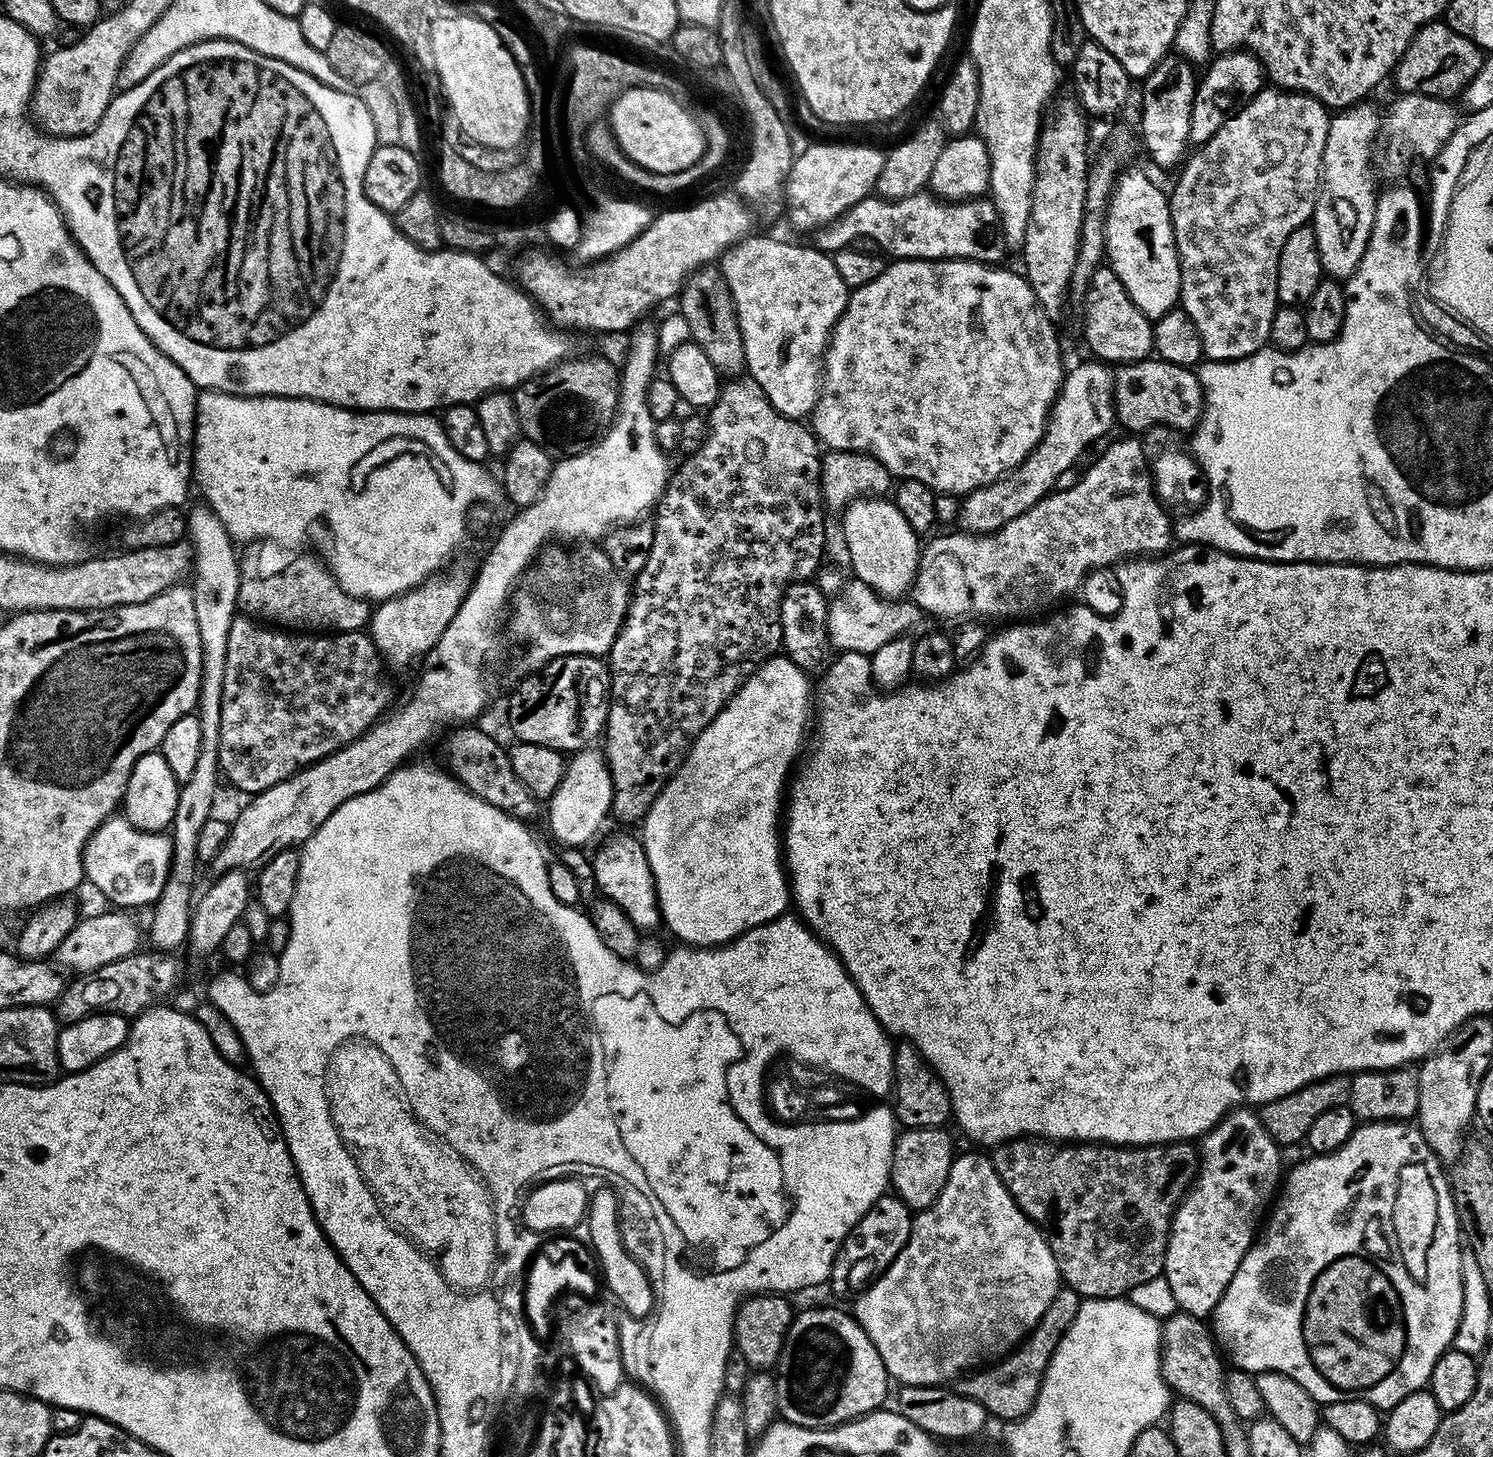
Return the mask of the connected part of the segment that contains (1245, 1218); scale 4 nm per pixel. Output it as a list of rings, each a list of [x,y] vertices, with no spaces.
[[[1237,1110],[1228,1113],[1213,1132],[1203,1137],[1198,1148],[1200,1174],[1196,1177],[1195,1184],[1188,1189],[1188,1195],[1176,1209],[1176,1216],[1172,1219],[1172,1235],[1168,1238],[1163,1277],[1169,1280],[1179,1311],[1197,1316],[1203,1321],[1211,1317],[1222,1302],[1226,1290],[1230,1290],[1230,1282],[1234,1282],[1238,1266],[1242,1266],[1246,1254],[1256,1243],[1258,1233],[1282,1188],[1282,1173],[1285,1168],[1280,1161],[1281,1145],[1264,1129],[1263,1119],[1252,1112],[1255,1111]]]

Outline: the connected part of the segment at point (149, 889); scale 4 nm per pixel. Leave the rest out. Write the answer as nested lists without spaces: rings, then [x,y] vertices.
[[[124,818],[113,819],[110,828],[116,832],[105,831],[93,836],[84,851],[87,883],[92,883],[112,903],[109,905],[117,909],[151,909],[162,898],[162,890],[166,890],[172,877],[172,861],[176,854],[173,837],[158,832],[138,832]]]

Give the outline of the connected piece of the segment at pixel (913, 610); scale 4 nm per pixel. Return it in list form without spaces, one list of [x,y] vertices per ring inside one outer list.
[[[852,582],[831,601],[826,627],[829,637],[835,641],[836,639],[853,640],[856,643],[855,655],[871,658],[878,650],[882,650],[882,646],[895,645],[897,642],[903,641],[900,639],[907,632],[923,633],[925,631],[924,620],[926,621],[924,609],[917,608],[915,603],[893,603],[893,601],[881,596],[879,592],[874,591],[868,584]]]

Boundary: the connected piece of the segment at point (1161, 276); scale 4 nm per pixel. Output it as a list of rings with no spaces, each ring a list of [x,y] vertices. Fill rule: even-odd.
[[[1130,168],[1117,180],[1116,191],[1108,205],[1106,256],[1110,264],[1112,260],[1115,279],[1126,286],[1138,310],[1155,322],[1180,304],[1182,274],[1180,253],[1176,250],[1172,202],[1169,193],[1163,192],[1146,173]]]

